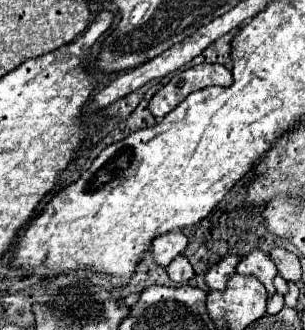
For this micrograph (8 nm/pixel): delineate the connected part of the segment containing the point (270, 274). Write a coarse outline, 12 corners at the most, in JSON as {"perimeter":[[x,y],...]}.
{"perimeter":[[251,249],[237,263],[237,273],[259,277],[269,295],[277,275],[263,249]]}

